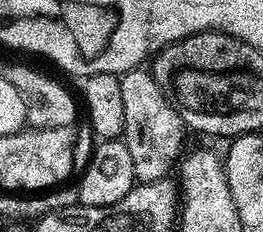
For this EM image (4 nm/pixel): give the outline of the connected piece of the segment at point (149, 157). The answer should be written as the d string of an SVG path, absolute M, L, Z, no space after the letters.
M143 67L131 68L120 76L122 86L122 118L126 150L130 150L130 159L134 162L134 174L137 181L149 184L165 179L168 171L177 167L184 148L184 120L176 112L176 107L162 94L154 82L151 71Z

